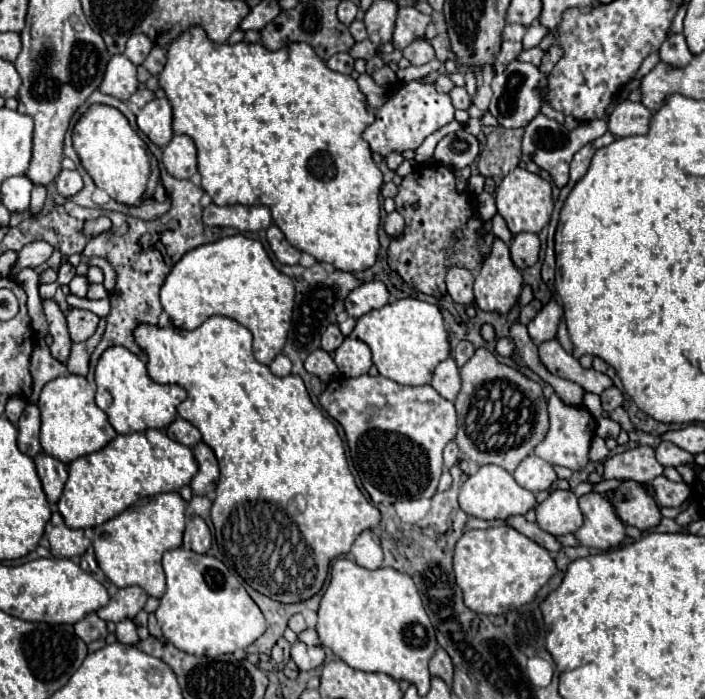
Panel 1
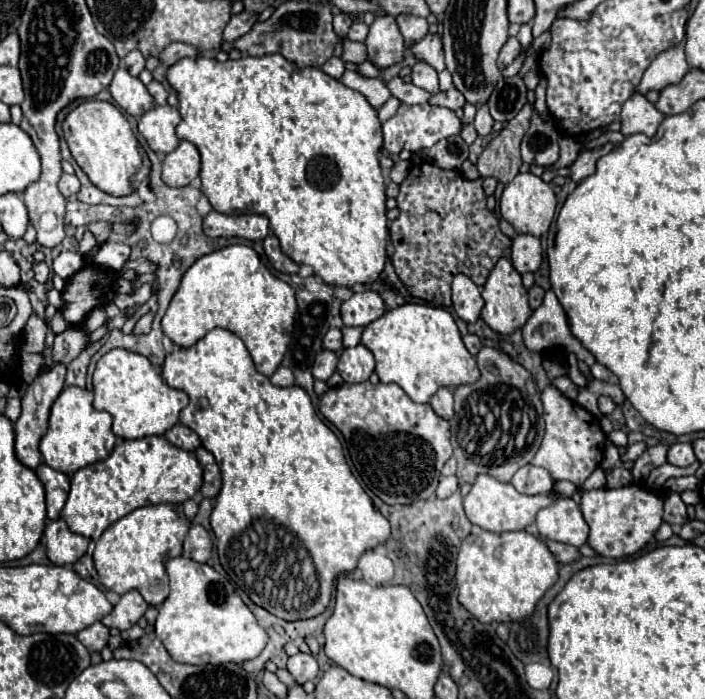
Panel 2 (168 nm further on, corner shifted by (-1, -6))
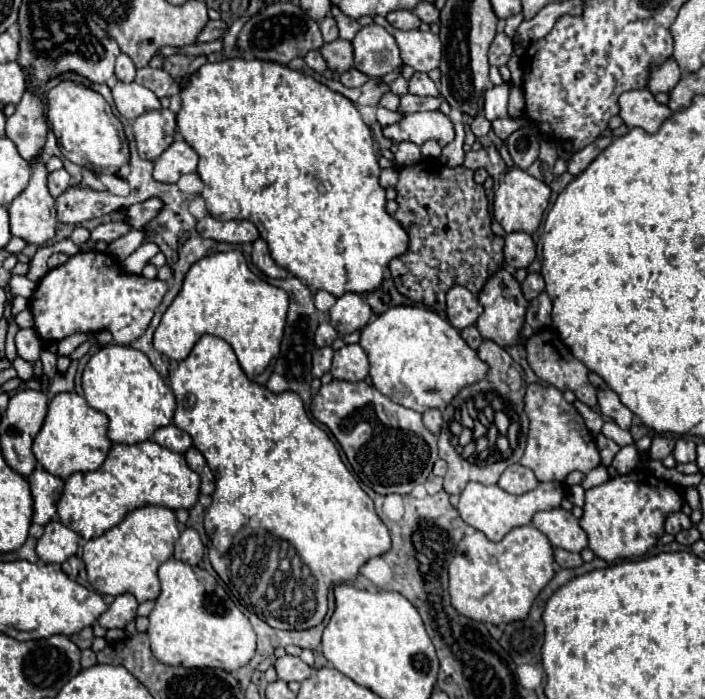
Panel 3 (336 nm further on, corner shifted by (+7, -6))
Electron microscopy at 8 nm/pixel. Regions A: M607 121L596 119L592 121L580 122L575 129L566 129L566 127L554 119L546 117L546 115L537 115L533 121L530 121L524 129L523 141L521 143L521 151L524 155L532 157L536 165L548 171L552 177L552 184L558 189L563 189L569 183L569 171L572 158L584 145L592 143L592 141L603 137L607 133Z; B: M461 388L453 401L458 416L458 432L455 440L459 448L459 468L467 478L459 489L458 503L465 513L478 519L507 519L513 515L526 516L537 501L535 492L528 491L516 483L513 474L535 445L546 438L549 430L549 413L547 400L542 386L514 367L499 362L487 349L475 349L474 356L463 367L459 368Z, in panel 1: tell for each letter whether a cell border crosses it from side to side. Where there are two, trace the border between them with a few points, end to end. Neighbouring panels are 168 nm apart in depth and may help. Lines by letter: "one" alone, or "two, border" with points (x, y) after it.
A: one
B: two, border (512, 474), (498, 464), (488, 463), (480, 466), (467, 476)

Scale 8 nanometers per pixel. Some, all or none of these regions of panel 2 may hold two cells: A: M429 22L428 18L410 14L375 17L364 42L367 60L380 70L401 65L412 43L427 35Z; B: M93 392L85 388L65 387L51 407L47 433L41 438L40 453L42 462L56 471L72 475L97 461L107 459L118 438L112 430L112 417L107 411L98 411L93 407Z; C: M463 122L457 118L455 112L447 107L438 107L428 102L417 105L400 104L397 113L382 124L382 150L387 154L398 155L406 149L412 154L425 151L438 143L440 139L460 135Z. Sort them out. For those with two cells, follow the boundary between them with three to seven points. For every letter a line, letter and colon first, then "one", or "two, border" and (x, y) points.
A: two, border (396, 17), (396, 25), (402, 34), (407, 48)
B: one
C: one

